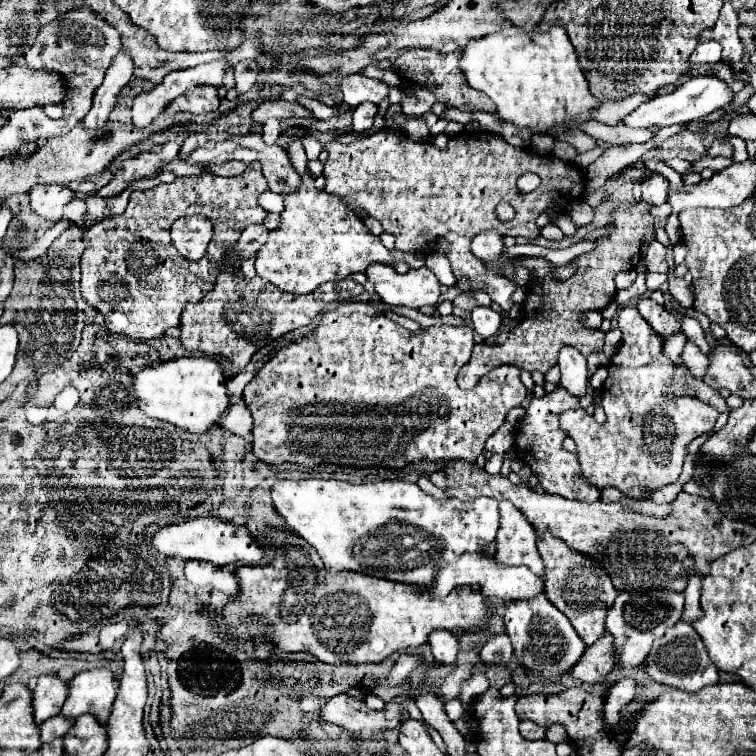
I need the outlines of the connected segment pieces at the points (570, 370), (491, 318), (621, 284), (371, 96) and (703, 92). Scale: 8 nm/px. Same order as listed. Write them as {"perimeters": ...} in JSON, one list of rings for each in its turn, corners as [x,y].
{"perimeters":[[[[565,346],[559,352],[559,370],[561,370],[561,380],[559,384],[573,396],[581,398],[587,388],[587,358],[581,356],[571,346]]],[[[477,306],[471,312],[471,322],[473,322],[473,330],[483,338],[483,342],[487,342],[491,336],[495,336],[501,330],[503,316],[491,308]]],[[[631,270],[631,272],[619,272],[617,276],[615,276],[615,286],[621,290],[621,288],[629,288],[633,282],[635,282],[635,278],[637,278],[637,272],[635,270]]],[[[363,74],[345,76],[341,80],[341,90],[343,90],[345,102],[351,106],[359,106],[363,102],[373,102],[379,106],[389,94],[387,84],[383,84],[381,80],[367,78]]],[[[695,76],[695,78],[687,80],[685,84],[677,86],[673,92],[657,96],[655,100],[643,102],[621,122],[629,128],[651,128],[651,126],[665,128],[665,126],[673,126],[673,124],[687,124],[687,122],[703,120],[713,110],[719,110],[725,104],[729,104],[731,98],[733,98],[733,92],[727,88],[727,84],[723,80],[719,80],[715,76]]]]}

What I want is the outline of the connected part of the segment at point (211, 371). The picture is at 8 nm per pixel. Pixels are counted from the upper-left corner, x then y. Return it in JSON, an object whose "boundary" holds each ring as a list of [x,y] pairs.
{"boundary":[[[207,356],[177,358],[137,372],[133,374],[133,390],[139,408],[147,416],[165,420],[195,434],[203,434],[209,428],[217,426],[221,414],[231,406],[231,398],[227,394],[225,368],[215,358]]]}

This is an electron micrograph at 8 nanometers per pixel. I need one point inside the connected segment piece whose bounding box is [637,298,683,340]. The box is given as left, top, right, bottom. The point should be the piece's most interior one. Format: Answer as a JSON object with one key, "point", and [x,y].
{"point":[664,323]}

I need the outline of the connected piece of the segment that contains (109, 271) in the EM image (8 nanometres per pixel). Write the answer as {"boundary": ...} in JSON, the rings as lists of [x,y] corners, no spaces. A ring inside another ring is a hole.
{"boundary":[[[251,162],[247,166],[247,170],[241,174],[241,176],[233,176],[233,178],[221,178],[221,176],[211,176],[211,174],[203,174],[203,176],[193,176],[193,178],[177,178],[173,184],[159,184],[151,190],[133,190],[131,196],[129,196],[129,204],[127,204],[127,210],[121,214],[121,216],[115,216],[115,218],[107,218],[107,220],[101,220],[101,222],[95,222],[87,232],[85,232],[85,252],[81,256],[81,292],[83,292],[83,298],[93,306],[97,308],[103,316],[105,316],[105,324],[111,332],[117,332],[117,334],[125,334],[129,338],[143,338],[143,340],[149,340],[149,338],[163,338],[171,328],[177,328],[179,322],[181,322],[181,312],[183,312],[183,304],[185,302],[199,302],[203,300],[205,292],[213,290],[213,284],[217,280],[217,268],[221,268],[221,264],[225,264],[225,248],[229,248],[229,244],[237,244],[237,236],[241,234],[233,234],[233,232],[243,232],[249,224],[263,224],[265,220],[265,210],[259,206],[257,198],[261,192],[267,190],[267,182],[265,182],[265,176],[261,172],[261,164],[257,162]],[[185,214],[203,214],[211,220],[213,224],[213,250],[207,250],[205,254],[205,264],[199,264],[199,262],[191,262],[191,260],[185,260],[171,244],[171,236],[169,236],[169,228],[171,224],[179,218],[179,216],[185,216]]]}

